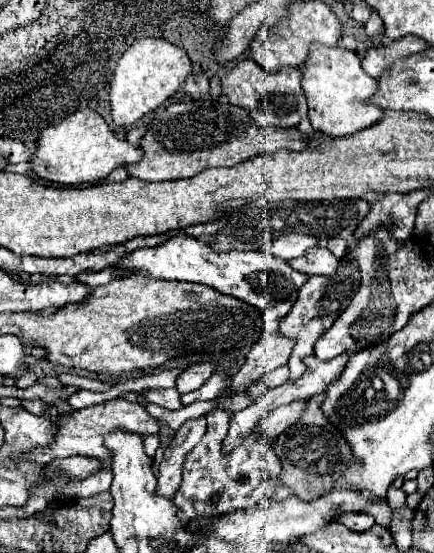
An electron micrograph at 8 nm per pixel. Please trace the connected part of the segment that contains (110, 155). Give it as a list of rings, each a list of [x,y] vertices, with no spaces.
[[[78,109],[64,117],[60,123],[46,127],[38,137],[38,149],[32,159],[32,169],[38,177],[60,185],[82,185],[104,181],[114,169],[136,163],[144,157],[140,147],[130,145],[126,139],[118,139],[102,115],[92,109]]]

